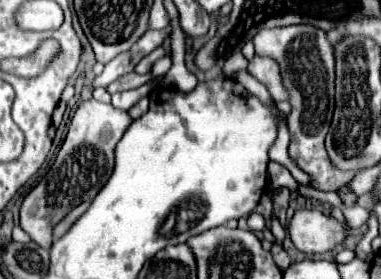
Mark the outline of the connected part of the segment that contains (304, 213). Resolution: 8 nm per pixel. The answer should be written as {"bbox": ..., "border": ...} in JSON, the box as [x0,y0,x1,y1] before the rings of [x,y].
{"bbox":[289,208,345,254],"border":[[[301,208],[289,222],[289,236],[297,250],[305,254],[321,254],[343,244],[345,230],[343,224],[321,210]]]}

